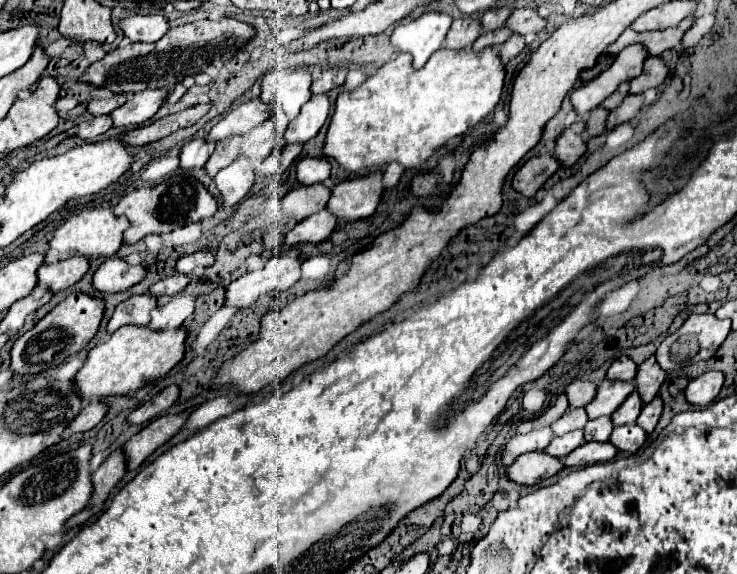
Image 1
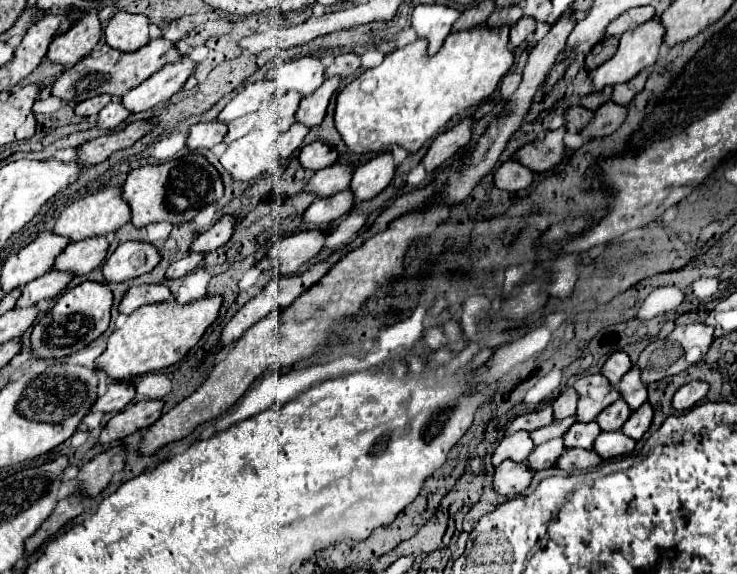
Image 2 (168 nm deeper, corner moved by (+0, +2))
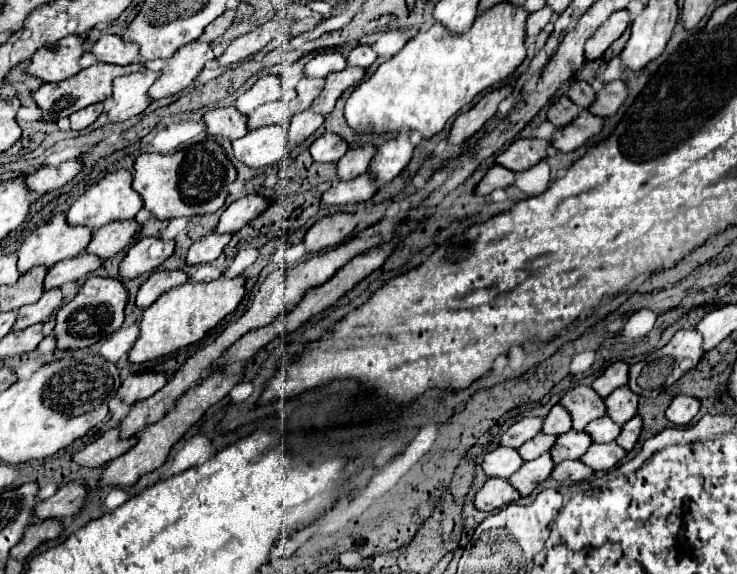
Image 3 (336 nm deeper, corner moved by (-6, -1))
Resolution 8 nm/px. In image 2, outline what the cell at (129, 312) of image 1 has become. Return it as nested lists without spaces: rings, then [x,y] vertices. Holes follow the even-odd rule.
[[[145,284],[145,286],[133,286],[127,290],[127,294],[123,296],[121,304],[119,304],[119,314],[129,316],[131,312],[135,312],[141,306],[147,304],[155,304],[155,302],[167,302],[171,300],[171,292],[167,286],[163,284]]]

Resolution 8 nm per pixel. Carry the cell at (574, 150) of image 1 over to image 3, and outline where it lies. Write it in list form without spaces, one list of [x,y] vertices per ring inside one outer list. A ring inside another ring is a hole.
[[[515,139],[503,153],[495,157],[495,163],[511,171],[527,171],[547,157],[549,141],[543,139]]]

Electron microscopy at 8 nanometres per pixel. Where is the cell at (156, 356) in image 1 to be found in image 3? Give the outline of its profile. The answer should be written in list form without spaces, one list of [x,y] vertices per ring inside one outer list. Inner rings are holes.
[[[221,275],[209,283],[189,279],[187,283],[169,289],[169,293],[161,295],[151,307],[145,309],[141,319],[141,331],[129,353],[129,361],[143,363],[143,361],[159,359],[163,355],[175,353],[185,345],[201,341],[205,333],[213,329],[227,313],[235,311],[243,295],[245,295],[243,275],[237,275],[233,279],[227,279],[225,275]]]

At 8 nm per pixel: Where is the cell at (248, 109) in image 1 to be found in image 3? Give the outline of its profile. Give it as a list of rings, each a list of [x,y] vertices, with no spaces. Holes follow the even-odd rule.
[[[263,75],[249,91],[245,91],[235,101],[235,105],[243,115],[249,115],[255,107],[281,97],[281,87],[283,87],[283,79],[279,75]]]

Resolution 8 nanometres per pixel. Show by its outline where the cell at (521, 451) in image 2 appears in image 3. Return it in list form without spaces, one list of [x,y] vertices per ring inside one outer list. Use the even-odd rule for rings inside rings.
[[[497,447],[495,451],[487,453],[483,459],[483,471],[487,477],[501,477],[507,479],[523,465],[519,453],[509,447]]]

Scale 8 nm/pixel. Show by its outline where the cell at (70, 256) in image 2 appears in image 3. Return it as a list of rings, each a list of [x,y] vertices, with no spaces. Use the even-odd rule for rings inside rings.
[[[125,219],[125,221],[113,221],[111,225],[97,229],[87,247],[87,253],[93,253],[101,259],[113,257],[115,253],[133,243],[137,227],[139,223],[135,219]]]

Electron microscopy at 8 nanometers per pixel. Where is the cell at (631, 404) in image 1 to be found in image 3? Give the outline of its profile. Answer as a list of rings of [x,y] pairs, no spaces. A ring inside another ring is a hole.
[[[601,417],[597,421],[591,421],[585,427],[585,433],[591,437],[593,443],[611,443],[617,439],[617,435],[621,433],[621,427],[617,427],[613,421],[609,421],[609,417]]]

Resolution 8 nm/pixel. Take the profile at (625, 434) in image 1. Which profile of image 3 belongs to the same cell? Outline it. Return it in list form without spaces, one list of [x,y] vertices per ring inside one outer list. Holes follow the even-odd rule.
[[[593,443],[581,461],[593,471],[611,471],[625,459],[625,455],[627,453],[617,443]]]

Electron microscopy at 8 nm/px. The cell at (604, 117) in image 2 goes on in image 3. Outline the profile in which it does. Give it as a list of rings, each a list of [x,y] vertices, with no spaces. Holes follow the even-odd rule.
[[[587,109],[579,113],[577,119],[573,119],[569,125],[557,129],[551,137],[551,147],[561,151],[561,153],[569,153],[575,151],[577,147],[581,147],[589,137],[595,137],[601,133],[603,127],[603,119],[597,115],[591,115]]]

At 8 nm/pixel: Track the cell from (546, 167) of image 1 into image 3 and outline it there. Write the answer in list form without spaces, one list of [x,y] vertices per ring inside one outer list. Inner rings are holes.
[[[493,165],[493,167],[487,169],[485,177],[483,177],[483,179],[479,181],[479,185],[475,187],[475,193],[487,197],[487,195],[489,195],[491,191],[495,191],[495,189],[505,189],[505,187],[509,187],[509,185],[513,183],[513,179],[515,179],[515,173],[513,173],[513,171],[501,167],[501,165]]]

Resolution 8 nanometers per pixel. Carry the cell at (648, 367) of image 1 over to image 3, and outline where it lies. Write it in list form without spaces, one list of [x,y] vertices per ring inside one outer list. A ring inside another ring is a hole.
[[[627,387],[615,389],[609,397],[605,397],[605,407],[607,407],[607,415],[617,423],[617,425],[625,425],[629,419],[635,417],[637,413],[637,395],[633,391],[629,391]]]

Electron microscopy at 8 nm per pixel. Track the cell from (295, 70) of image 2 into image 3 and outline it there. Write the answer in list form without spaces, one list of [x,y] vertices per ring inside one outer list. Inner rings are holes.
[[[325,51],[315,55],[305,65],[305,75],[309,77],[327,77],[333,71],[343,71],[347,67],[347,59],[339,51]]]

